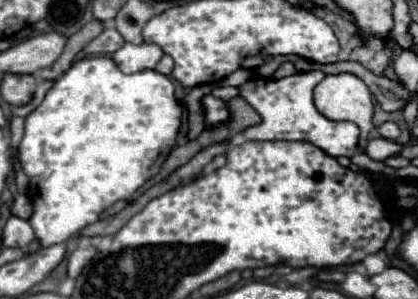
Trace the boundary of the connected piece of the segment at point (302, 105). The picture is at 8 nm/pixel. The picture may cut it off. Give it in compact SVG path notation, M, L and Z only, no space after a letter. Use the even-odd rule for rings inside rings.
M322 71L294 73L282 79L264 79L254 77L238 87L238 95L246 99L254 109L258 109L264 119L264 141L280 139L280 141L310 141L332 157L354 157L360 129L348 121L330 121L320 115L312 103L312 89L324 79Z

